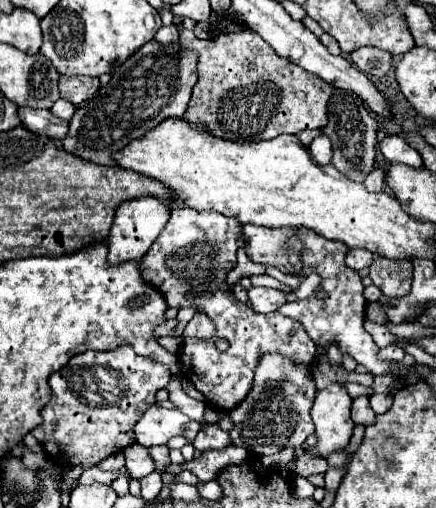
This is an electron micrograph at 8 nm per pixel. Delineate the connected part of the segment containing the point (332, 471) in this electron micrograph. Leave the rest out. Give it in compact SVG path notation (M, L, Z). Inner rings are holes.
M331 466L331 468L325 472L325 490L337 492L339 482L341 482L341 478L345 476L345 472L347 472L345 466L343 466L343 468L333 468L333 466Z

